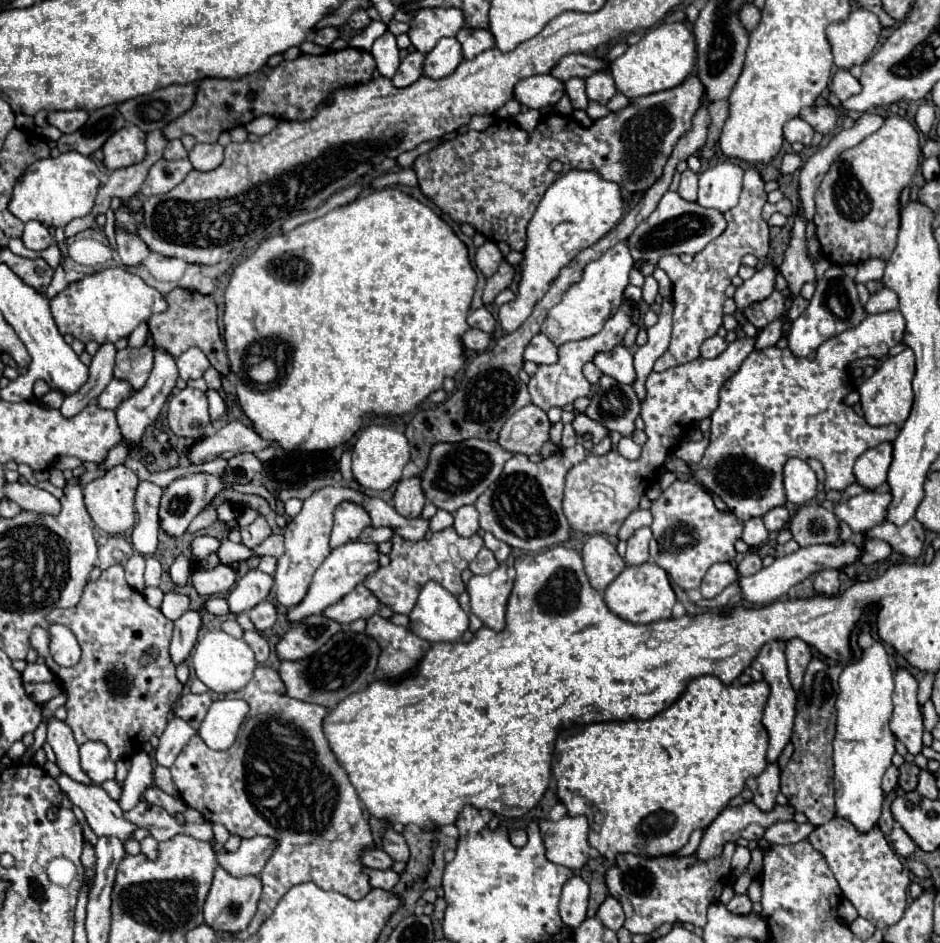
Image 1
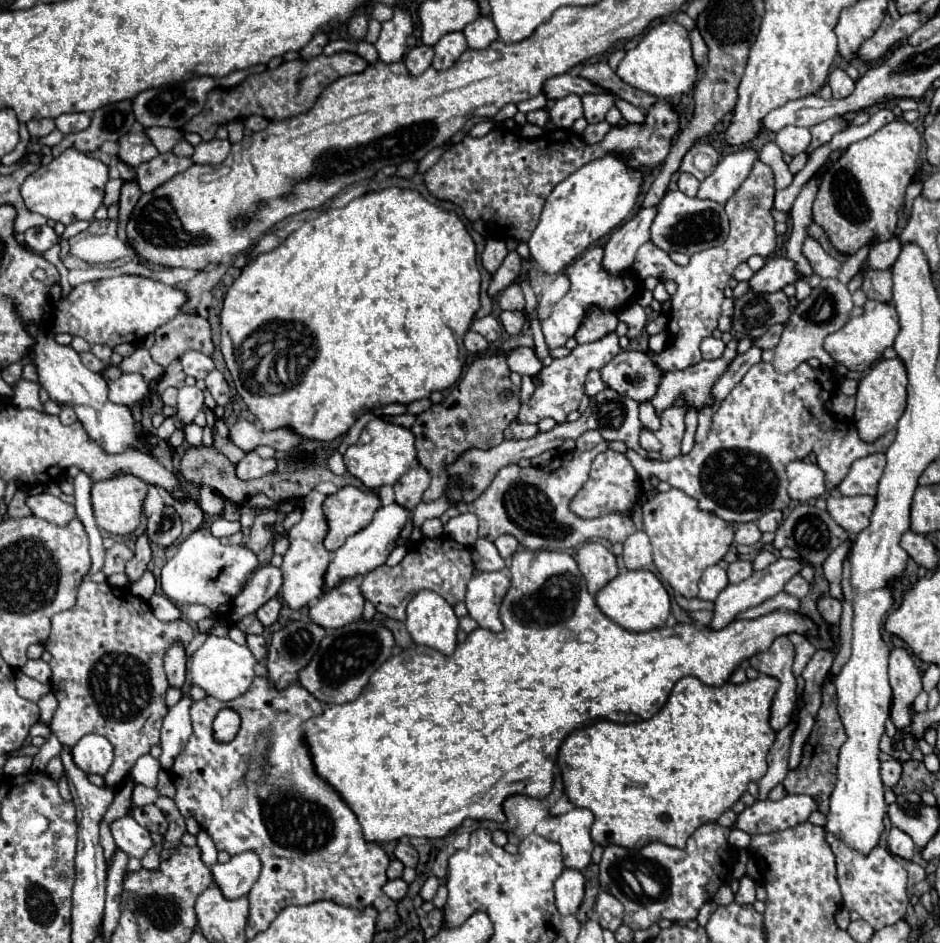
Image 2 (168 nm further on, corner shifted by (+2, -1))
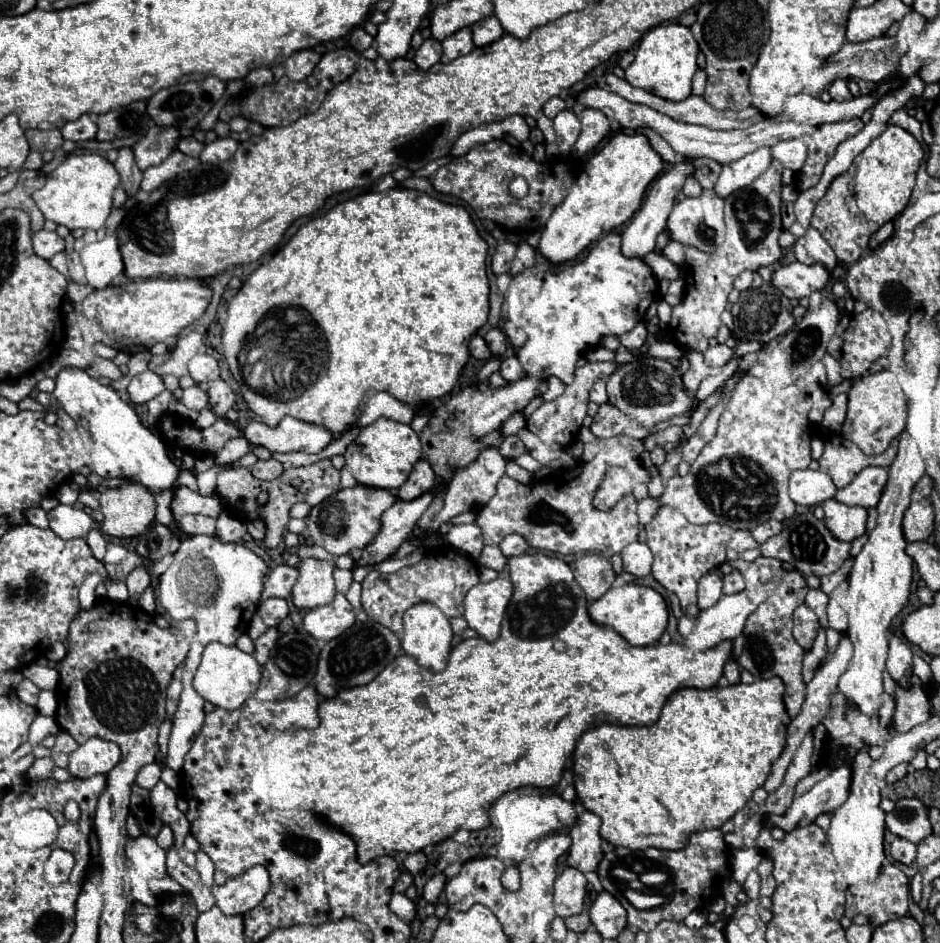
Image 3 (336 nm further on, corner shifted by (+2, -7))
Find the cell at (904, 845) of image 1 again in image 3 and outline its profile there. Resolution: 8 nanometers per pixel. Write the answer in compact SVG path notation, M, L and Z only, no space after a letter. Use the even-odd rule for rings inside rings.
M894 837L894 841L890 843L890 855L900 863L910 865L916 859L916 845L910 843L908 839Z

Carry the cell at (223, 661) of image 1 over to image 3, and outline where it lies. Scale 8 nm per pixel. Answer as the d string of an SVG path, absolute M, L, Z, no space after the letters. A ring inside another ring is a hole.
M208 643L202 653L202 663L194 675L194 689L212 705L222 709L238 709L248 697L252 697L260 683L262 667L250 653L240 651L236 645Z

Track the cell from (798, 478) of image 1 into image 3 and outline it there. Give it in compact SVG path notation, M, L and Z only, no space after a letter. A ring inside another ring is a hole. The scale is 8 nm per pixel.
M800 469L790 475L788 495L796 505L814 507L814 505L820 505L822 501L834 497L834 493L836 493L836 487L834 487L832 479L822 471Z

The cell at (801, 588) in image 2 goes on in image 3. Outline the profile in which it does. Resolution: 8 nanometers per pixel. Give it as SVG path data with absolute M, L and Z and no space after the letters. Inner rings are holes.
M760 555L756 561L750 563L748 571L744 573L744 581L748 589L756 587L766 587L768 595L766 599L758 605L758 609L748 617L744 635L746 635L746 649L738 657L738 663L748 669L752 675L766 675L768 669L772 675L780 677L786 685L784 693L784 705L786 713L790 719L794 719L800 711L800 705L804 703L806 697L806 685L802 681L802 655L804 649L794 641L792 637L792 613L794 609L804 603L804 595L808 591L806 581L800 571L784 571L780 567L778 559L770 559ZM756 661L770 661L770 663L756 663Z

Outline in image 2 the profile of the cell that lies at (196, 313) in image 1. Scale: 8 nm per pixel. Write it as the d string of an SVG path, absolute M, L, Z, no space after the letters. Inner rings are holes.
M180 311L172 321L158 327L154 335L156 341L150 349L150 355L162 367L168 367L188 349L196 349L208 357L214 353L210 323L198 313Z

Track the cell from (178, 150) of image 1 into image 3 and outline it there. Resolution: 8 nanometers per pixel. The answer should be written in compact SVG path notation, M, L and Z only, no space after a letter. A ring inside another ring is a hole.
M184 137L184 139L178 141L178 149L180 149L182 153L190 155L190 157L198 157L200 151L202 151L202 147L204 147L204 145L198 143L194 137Z

